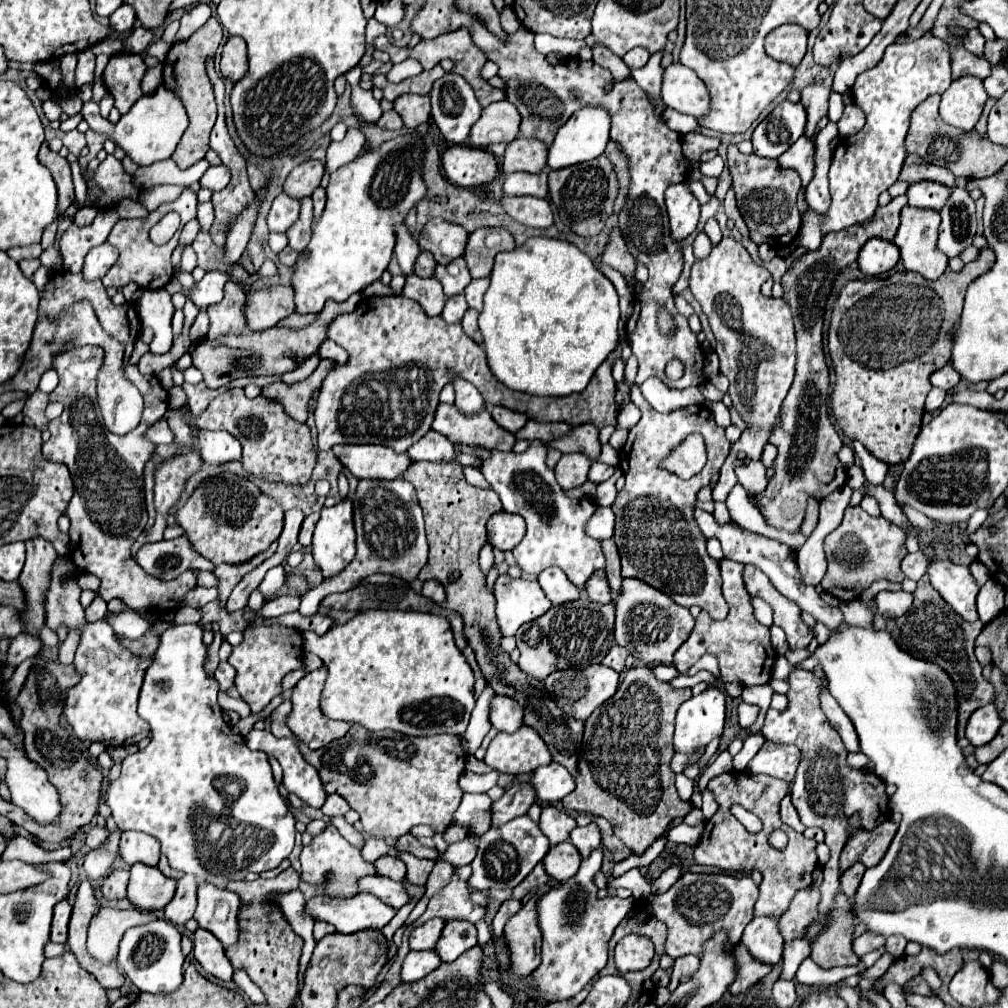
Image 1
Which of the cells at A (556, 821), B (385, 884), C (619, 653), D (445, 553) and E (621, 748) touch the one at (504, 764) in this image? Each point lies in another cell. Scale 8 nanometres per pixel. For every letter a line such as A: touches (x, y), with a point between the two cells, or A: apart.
A: apart
B: apart
C: apart
D: touches (541, 739)
E: apart

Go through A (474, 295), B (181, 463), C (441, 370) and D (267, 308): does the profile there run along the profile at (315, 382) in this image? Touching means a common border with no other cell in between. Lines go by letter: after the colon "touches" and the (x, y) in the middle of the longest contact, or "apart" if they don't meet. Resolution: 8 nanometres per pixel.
A: apart
B: apart
C: touches (326, 376)
D: apart

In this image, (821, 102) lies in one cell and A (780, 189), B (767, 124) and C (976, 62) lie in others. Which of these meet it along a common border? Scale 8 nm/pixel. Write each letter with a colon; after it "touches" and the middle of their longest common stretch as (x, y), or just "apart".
A: apart
B: touches (806, 115)
C: apart

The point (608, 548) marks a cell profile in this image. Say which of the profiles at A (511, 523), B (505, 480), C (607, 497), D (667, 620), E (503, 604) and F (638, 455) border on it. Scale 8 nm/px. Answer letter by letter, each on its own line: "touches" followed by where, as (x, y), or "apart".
A: apart
B: touches (602, 554)
C: apart
D: touches (620, 588)
E: apart
F: touches (619, 556)

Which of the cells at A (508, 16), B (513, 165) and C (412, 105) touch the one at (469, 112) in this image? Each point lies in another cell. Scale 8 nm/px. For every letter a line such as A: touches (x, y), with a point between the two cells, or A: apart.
A: apart
B: apart
C: touches (430, 108)

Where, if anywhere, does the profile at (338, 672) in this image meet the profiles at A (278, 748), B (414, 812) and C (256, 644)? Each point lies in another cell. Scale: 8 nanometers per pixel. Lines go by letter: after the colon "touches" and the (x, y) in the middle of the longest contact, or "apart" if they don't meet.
A: apart
B: touches (402, 733)
C: touches (302, 641)

